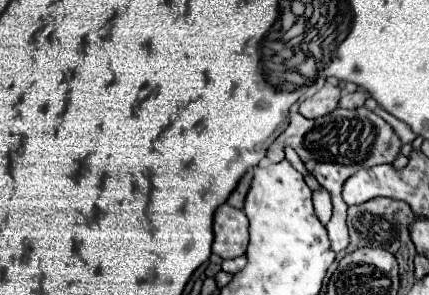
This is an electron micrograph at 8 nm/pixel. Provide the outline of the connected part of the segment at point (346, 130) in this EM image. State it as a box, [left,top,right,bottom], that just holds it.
[267,107,401,253]

